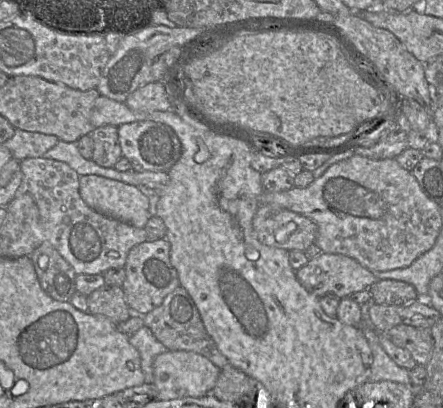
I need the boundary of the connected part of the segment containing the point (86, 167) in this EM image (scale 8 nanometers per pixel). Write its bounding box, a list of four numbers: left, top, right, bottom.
[44,140,143,186]

